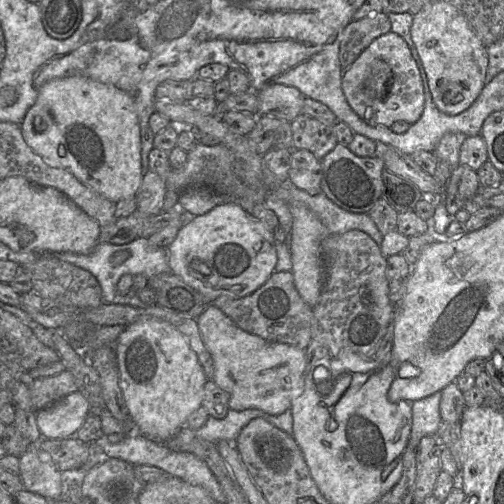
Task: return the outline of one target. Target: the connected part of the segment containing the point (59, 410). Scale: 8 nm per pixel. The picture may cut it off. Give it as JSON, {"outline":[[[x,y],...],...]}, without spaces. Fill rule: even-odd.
{"outline":[[[76,391],[53,405],[36,411],[42,438],[57,440],[75,435],[93,408],[92,403]]]}

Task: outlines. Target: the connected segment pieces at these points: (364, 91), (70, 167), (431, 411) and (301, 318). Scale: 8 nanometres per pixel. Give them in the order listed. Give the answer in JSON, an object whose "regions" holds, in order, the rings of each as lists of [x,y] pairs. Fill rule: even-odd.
{"regions":[[[[389,32],[375,39],[342,75],[342,90],[352,110],[366,123],[390,128],[395,122],[417,122],[425,106],[424,82],[417,61],[408,43],[398,34]],[[374,60],[386,62],[392,71],[393,84],[383,98],[368,93]]],[[[72,74],[65,77],[49,80],[40,87],[38,97],[33,106],[31,106],[31,108],[27,111],[23,122],[20,124],[20,128],[27,144],[44,160],[46,160],[53,166],[68,170],[79,181],[81,181],[90,189],[102,195],[103,197],[111,200],[114,203],[117,203],[118,201],[123,199],[136,197],[136,193],[141,185],[143,175],[146,171],[144,171],[142,165],[142,145],[136,105],[132,96],[126,91],[114,85],[100,82],[81,74]]],[[[441,391],[412,403],[412,428],[409,446],[417,450],[420,440],[425,436],[435,436],[440,428]]],[[[275,271],[252,294],[241,298],[219,297],[210,305],[221,309],[242,330],[269,342],[278,342],[305,349],[310,341],[313,307],[301,297],[291,271]]]]}

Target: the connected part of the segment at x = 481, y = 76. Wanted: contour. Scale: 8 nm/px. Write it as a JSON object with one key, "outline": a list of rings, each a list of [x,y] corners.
{"outline":[[[447,2],[429,3],[413,15],[410,35],[437,109],[450,116],[467,110],[486,84],[488,55],[465,16]]]}

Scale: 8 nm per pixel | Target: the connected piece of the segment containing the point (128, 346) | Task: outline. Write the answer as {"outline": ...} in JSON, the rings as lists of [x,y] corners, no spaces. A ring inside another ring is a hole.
{"outline":[[[138,320],[126,326],[115,341],[119,386],[126,406],[141,434],[152,441],[166,442],[186,426],[189,416],[202,406],[204,386],[209,380],[185,336],[171,323]]]}

